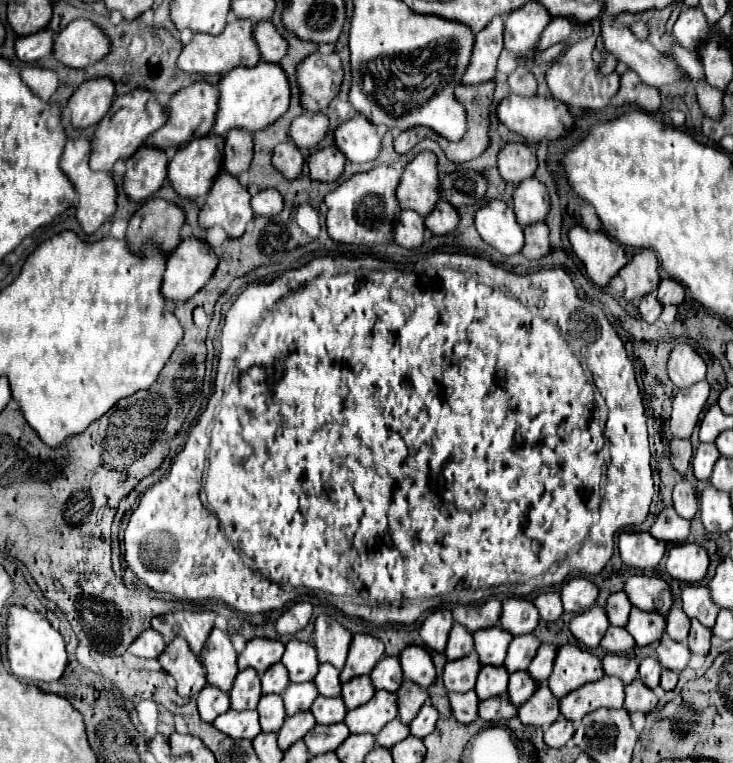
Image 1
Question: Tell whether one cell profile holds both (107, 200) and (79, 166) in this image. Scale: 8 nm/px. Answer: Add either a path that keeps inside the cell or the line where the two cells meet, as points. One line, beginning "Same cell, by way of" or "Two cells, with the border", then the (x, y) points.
Same cell, by way of (86, 187)

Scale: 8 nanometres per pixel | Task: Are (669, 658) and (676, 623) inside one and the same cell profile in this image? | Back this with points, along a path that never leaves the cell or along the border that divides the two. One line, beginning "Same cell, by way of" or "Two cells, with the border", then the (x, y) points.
Two cells, with the border (666, 634), (669, 635), (669, 637), (671, 639), (674, 639), (675, 641), (687, 643)

